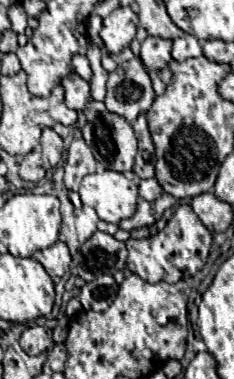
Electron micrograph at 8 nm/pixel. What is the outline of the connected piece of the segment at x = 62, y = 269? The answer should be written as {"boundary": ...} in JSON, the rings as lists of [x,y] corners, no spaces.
{"boundary":[[[56,241],[48,249],[36,251],[36,255],[32,257],[46,269],[50,277],[62,277],[70,269],[70,253],[62,241]]]}

